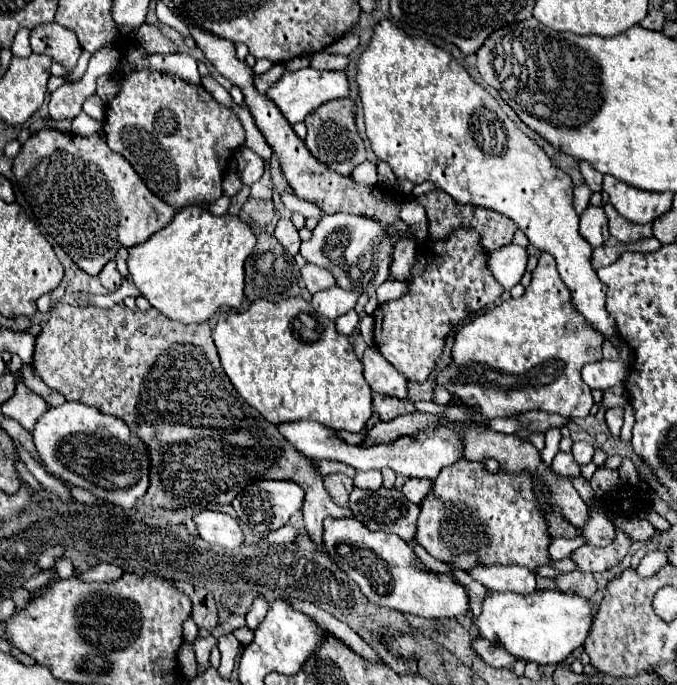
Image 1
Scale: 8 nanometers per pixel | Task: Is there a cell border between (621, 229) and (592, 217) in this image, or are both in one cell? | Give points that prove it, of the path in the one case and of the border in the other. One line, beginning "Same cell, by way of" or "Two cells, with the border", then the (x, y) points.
Two cells, with the border (603, 207), (603, 210), (605, 211), (605, 214), (607, 215), (609, 221), (610, 236)

